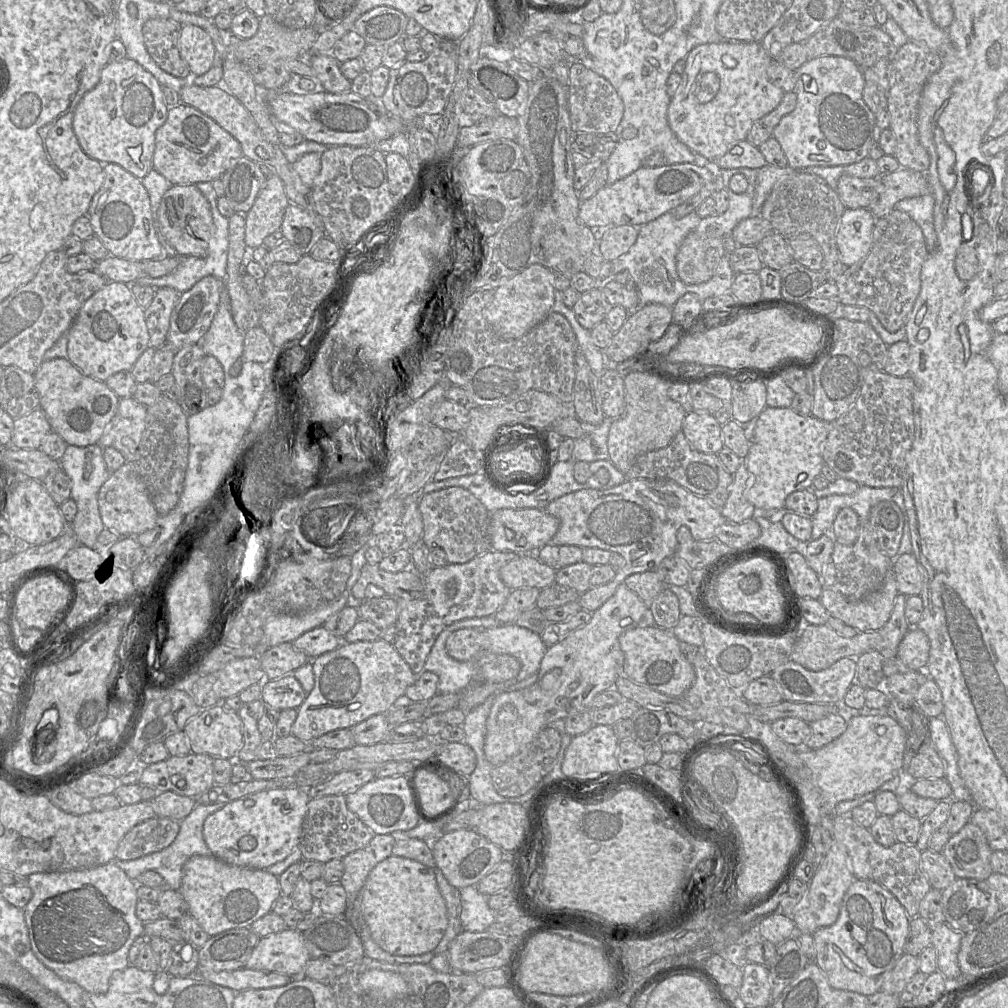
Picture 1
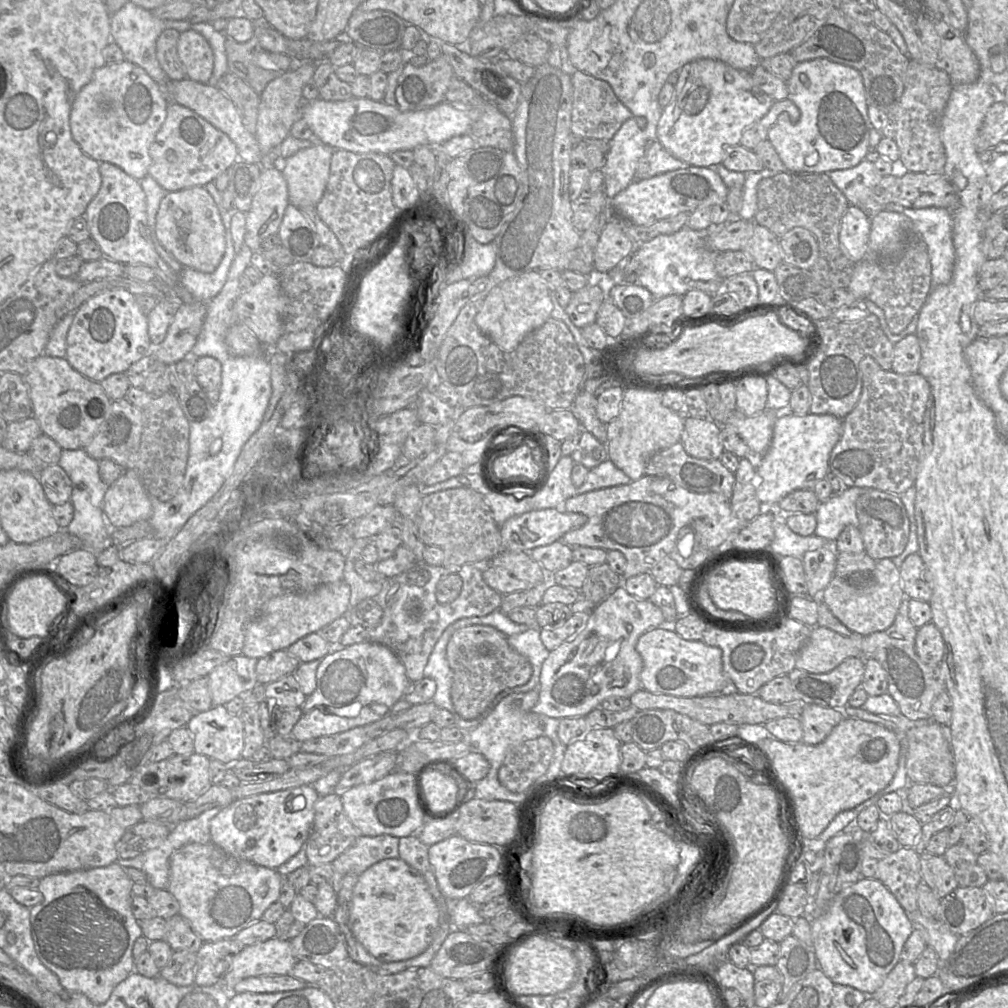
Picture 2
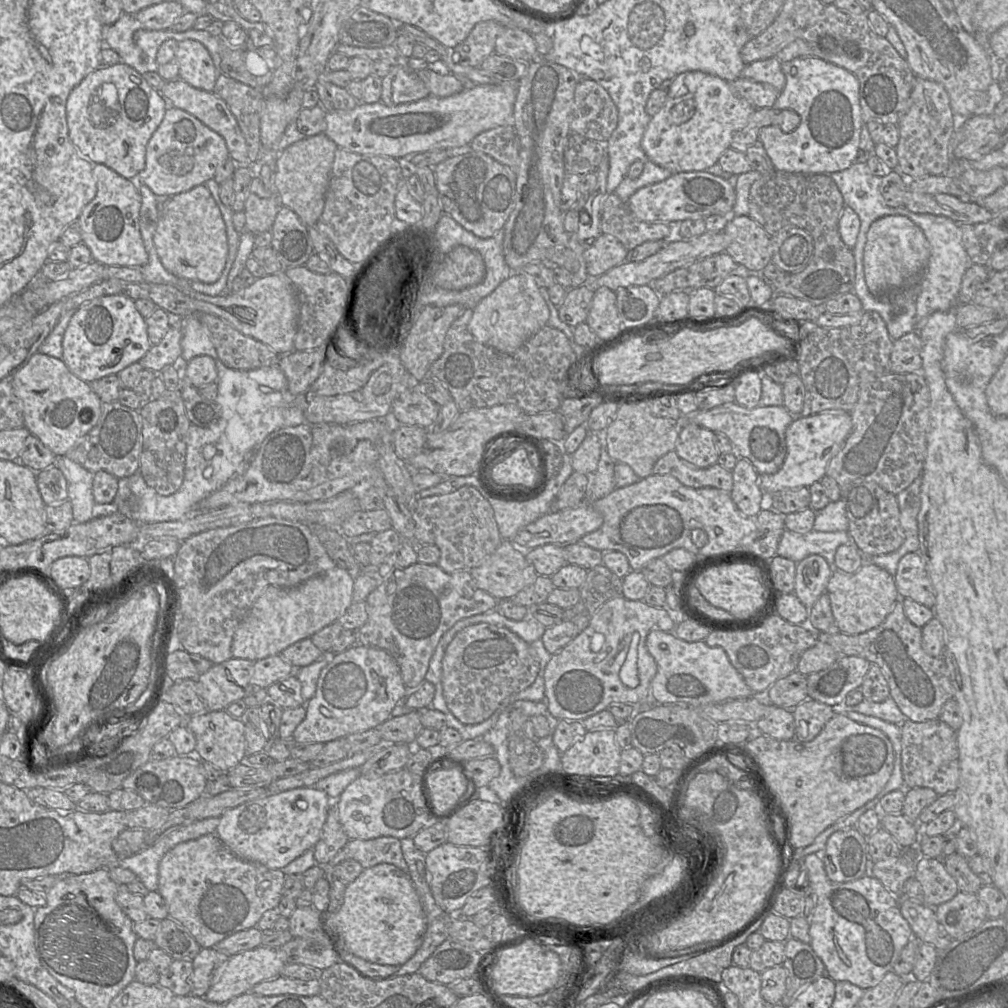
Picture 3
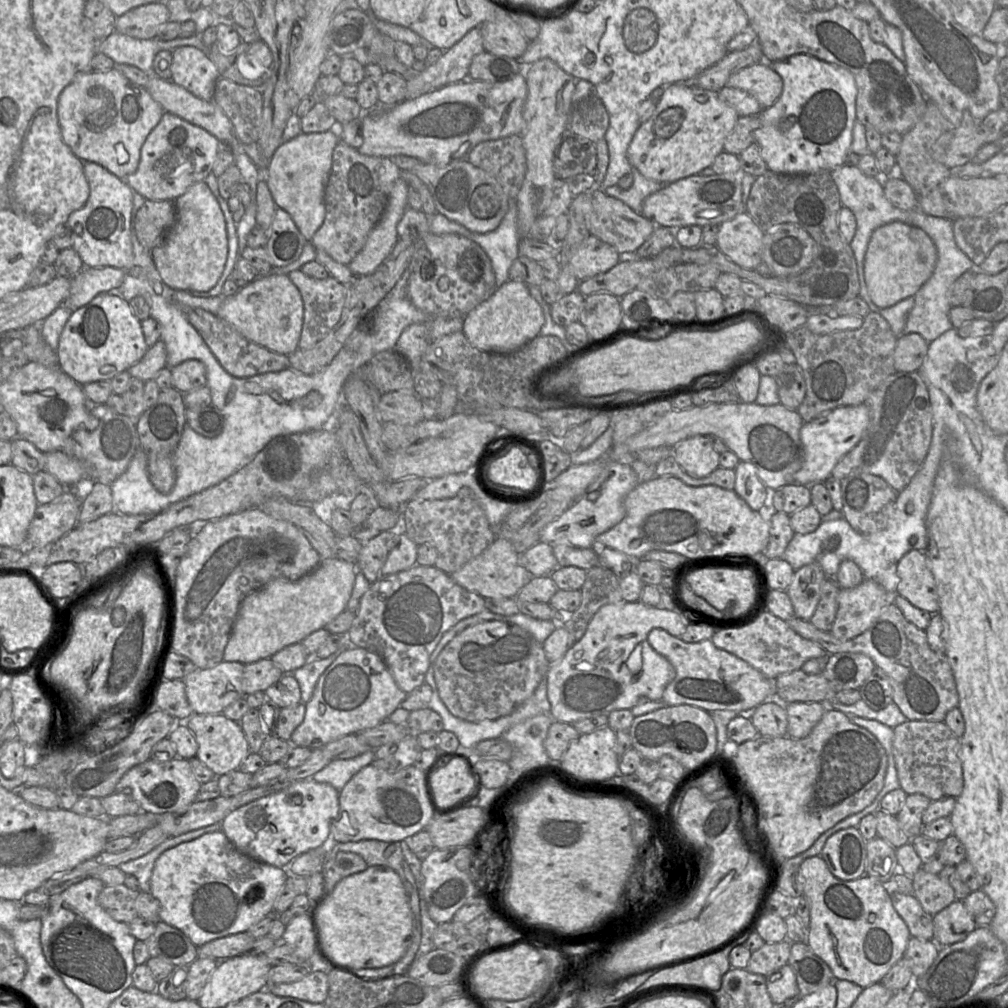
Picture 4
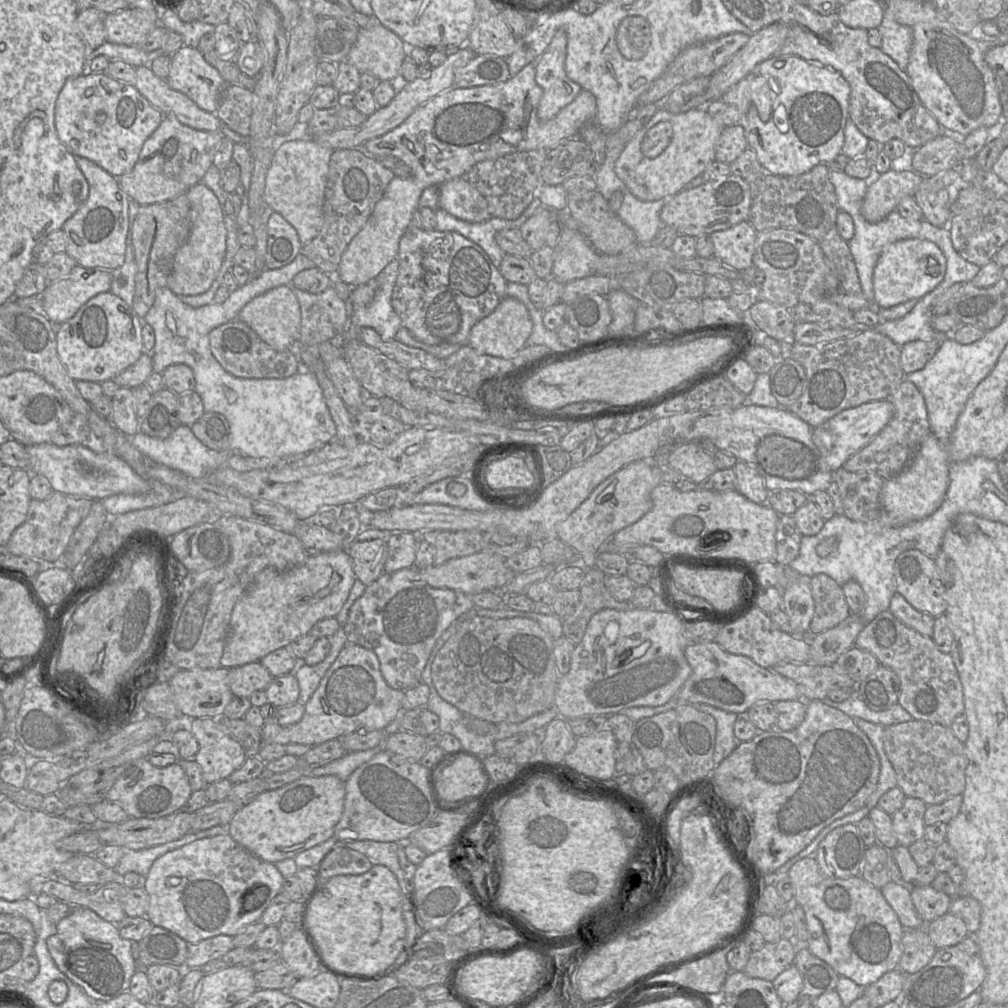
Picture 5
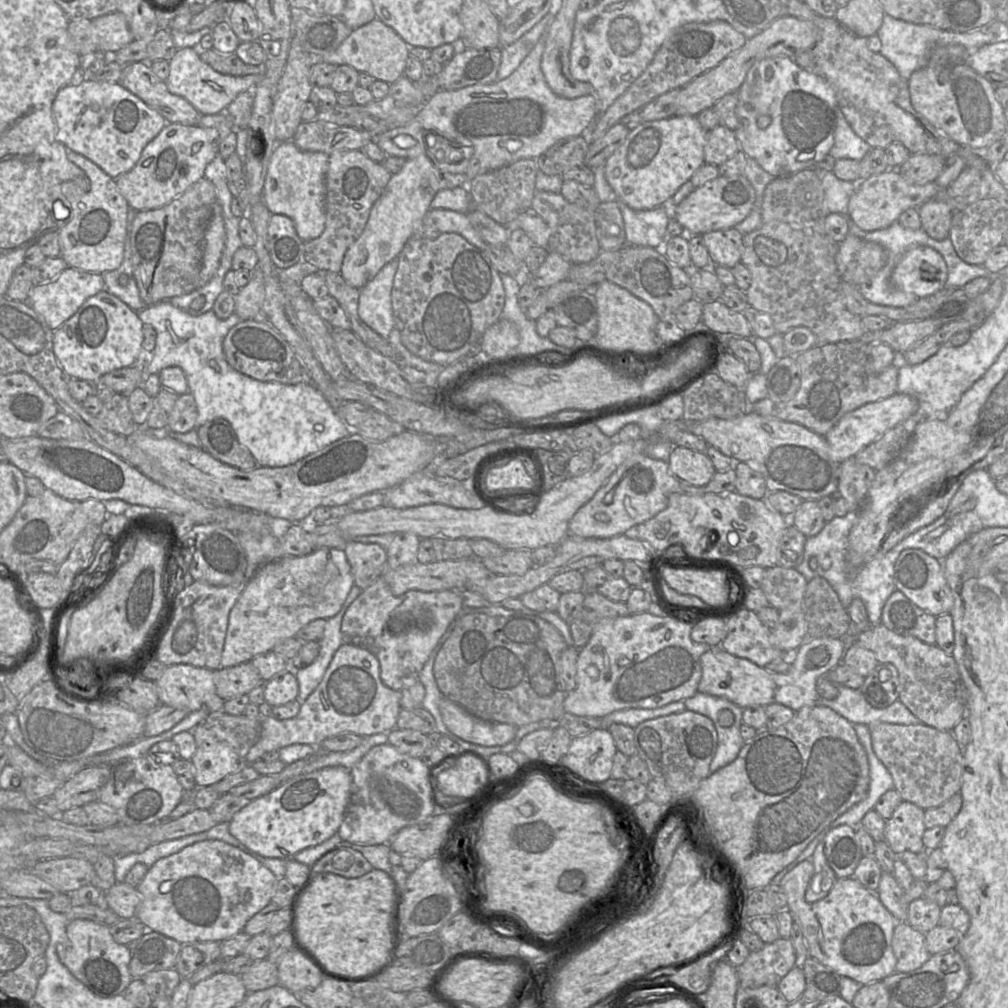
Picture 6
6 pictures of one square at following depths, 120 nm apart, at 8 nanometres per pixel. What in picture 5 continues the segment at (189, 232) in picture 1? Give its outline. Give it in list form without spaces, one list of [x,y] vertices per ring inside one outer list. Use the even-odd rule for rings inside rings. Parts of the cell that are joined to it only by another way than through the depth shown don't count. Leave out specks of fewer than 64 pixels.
[[[203,182],[190,187],[186,195],[190,202],[191,231],[188,240],[174,257],[172,271],[167,280],[167,287],[178,296],[193,296],[208,291],[217,277],[226,255],[226,228],[218,198]]]

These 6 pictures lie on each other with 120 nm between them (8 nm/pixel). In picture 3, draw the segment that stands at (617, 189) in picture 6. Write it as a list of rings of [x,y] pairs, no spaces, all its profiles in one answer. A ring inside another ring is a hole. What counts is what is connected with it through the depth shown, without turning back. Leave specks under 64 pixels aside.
[[[701,71],[684,72],[674,78],[665,104],[652,116],[645,129],[641,146],[650,161],[673,174],[706,171],[718,162],[723,152],[730,147],[733,136],[745,127],[755,110],[749,102],[731,92],[730,82]]]

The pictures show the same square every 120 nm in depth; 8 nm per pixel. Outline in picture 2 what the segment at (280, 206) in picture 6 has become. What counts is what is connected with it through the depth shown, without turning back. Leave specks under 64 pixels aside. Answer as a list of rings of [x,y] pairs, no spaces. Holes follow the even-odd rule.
[[[316,144],[304,148],[282,160],[280,170],[287,183],[289,203],[295,207],[316,207],[325,191],[330,172],[333,148],[326,144]]]

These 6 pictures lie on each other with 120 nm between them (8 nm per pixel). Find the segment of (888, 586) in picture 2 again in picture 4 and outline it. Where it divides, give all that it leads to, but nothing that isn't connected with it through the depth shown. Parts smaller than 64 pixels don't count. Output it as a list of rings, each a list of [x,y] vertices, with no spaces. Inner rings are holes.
[[[864,579],[854,588],[841,588],[838,594],[838,609],[830,633],[840,640],[859,636],[892,602],[892,596],[871,579]]]

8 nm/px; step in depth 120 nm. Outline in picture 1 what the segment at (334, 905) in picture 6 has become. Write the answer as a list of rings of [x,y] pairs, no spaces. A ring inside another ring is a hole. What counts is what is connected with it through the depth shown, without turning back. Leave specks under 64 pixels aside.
[[[391,855],[370,871],[361,889],[361,907],[372,939],[393,955],[433,951],[448,925],[447,907],[433,869],[405,857]]]

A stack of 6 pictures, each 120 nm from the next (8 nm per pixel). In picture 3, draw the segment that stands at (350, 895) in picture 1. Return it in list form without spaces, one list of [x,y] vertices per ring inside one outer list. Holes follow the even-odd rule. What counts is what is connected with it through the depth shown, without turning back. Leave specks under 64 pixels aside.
[[[380,836],[372,839],[349,839],[328,863],[321,865],[324,878],[328,881],[330,888],[332,888],[333,883],[334,867],[348,859],[359,862],[364,869],[377,864],[388,863],[393,864],[405,873],[409,873],[398,838]]]

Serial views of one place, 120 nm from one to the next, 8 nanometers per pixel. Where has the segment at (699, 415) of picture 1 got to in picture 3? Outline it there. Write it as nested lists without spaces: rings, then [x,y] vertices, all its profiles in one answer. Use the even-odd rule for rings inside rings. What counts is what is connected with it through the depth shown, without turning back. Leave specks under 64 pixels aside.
[[[681,423],[675,452],[681,459],[699,468],[717,463],[720,456],[715,446],[715,433],[695,423]]]

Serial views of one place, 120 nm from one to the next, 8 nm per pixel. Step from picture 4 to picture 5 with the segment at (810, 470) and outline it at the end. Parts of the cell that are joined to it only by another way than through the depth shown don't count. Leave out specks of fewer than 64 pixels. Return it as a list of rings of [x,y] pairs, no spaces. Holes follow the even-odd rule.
[[[887,400],[863,403],[845,409],[812,430],[812,440],[832,471],[836,471],[854,454],[867,446],[889,423],[894,415],[894,406]]]

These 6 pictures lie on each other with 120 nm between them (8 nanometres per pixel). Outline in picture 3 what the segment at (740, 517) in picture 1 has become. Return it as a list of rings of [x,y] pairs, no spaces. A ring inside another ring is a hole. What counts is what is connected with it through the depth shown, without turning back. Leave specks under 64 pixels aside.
[[[745,458],[738,459],[732,475],[733,487],[730,496],[734,504],[744,516],[755,518],[761,511],[763,495],[760,475],[753,464]]]

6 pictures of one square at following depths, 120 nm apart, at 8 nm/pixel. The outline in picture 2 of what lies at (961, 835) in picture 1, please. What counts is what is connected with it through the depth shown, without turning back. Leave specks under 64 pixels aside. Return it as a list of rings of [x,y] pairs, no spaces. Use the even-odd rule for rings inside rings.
[[[962,842],[946,849],[943,857],[952,868],[958,885],[961,887],[982,887],[988,877],[978,865],[977,856]]]

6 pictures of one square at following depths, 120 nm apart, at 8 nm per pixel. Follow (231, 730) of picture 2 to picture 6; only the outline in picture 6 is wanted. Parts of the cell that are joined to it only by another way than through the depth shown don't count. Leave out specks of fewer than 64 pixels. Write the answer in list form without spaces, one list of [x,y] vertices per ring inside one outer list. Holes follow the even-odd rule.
[[[203,723],[193,729],[193,735],[196,752],[190,760],[195,766],[197,788],[214,785],[244,766],[245,758],[218,740]]]

